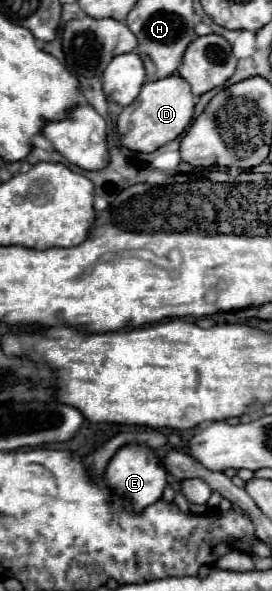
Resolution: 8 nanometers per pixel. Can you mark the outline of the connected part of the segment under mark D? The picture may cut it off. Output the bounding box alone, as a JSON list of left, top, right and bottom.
[117,74,195,152]

